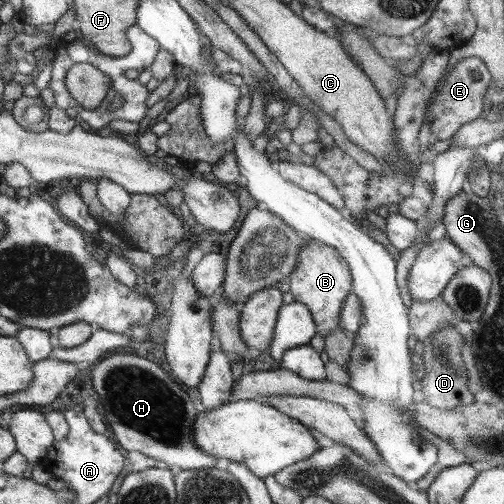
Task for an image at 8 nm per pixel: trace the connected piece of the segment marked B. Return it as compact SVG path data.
M310 239L300 248L298 264L290 274L289 292L295 302L303 303L317 324L317 335L325 336L328 332L339 329L339 313L346 297L352 290L352 276L349 264L334 248Z

